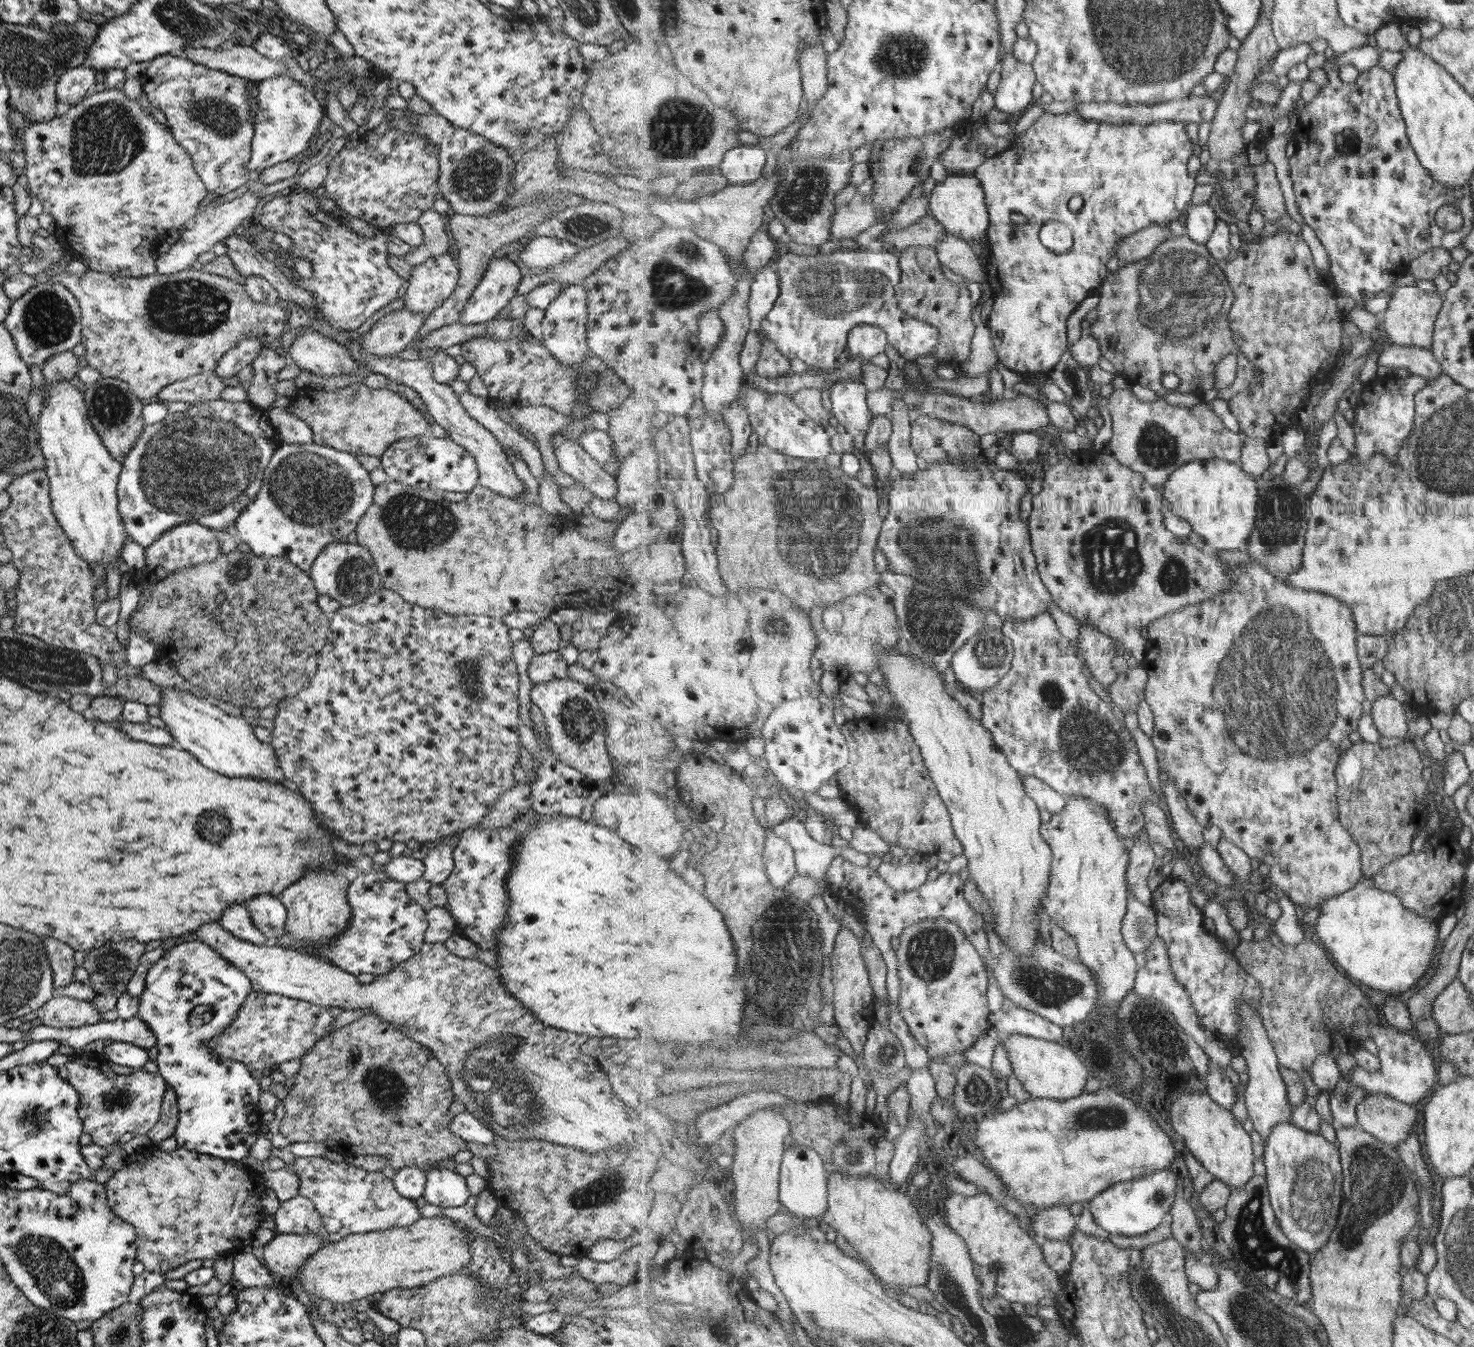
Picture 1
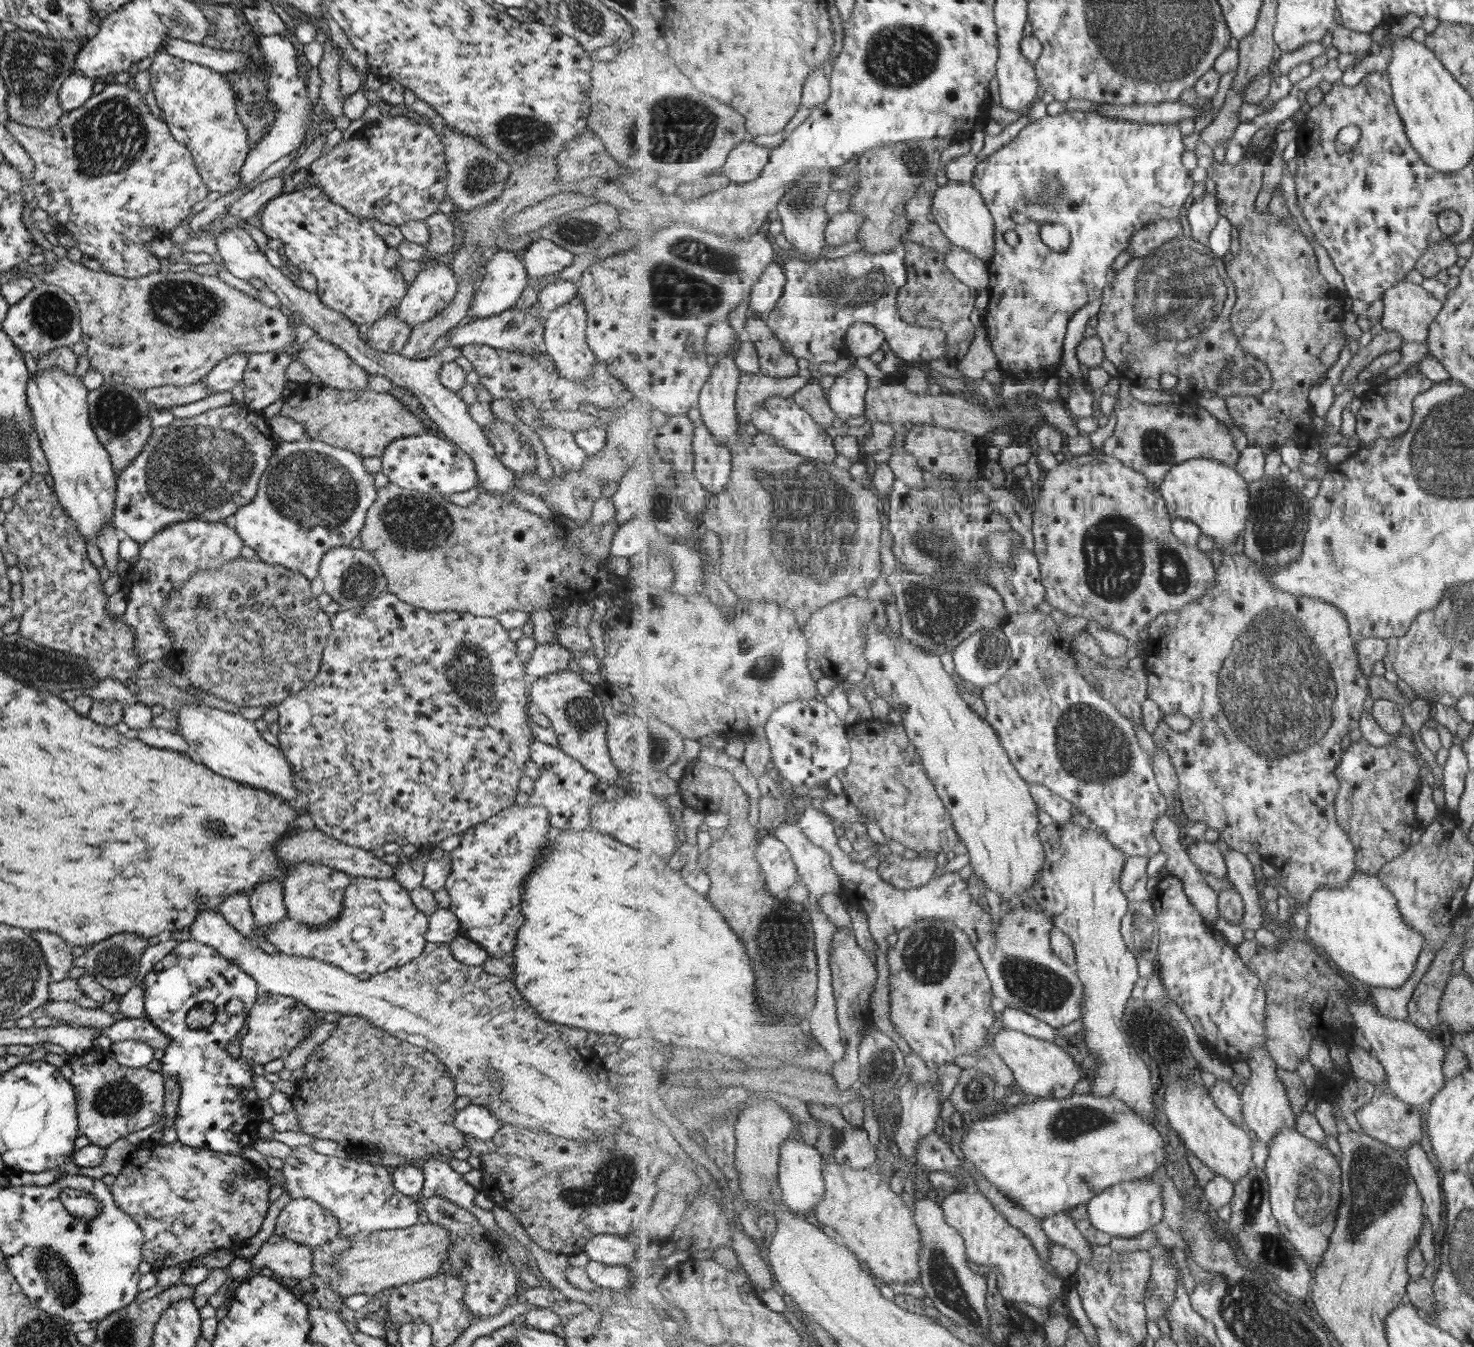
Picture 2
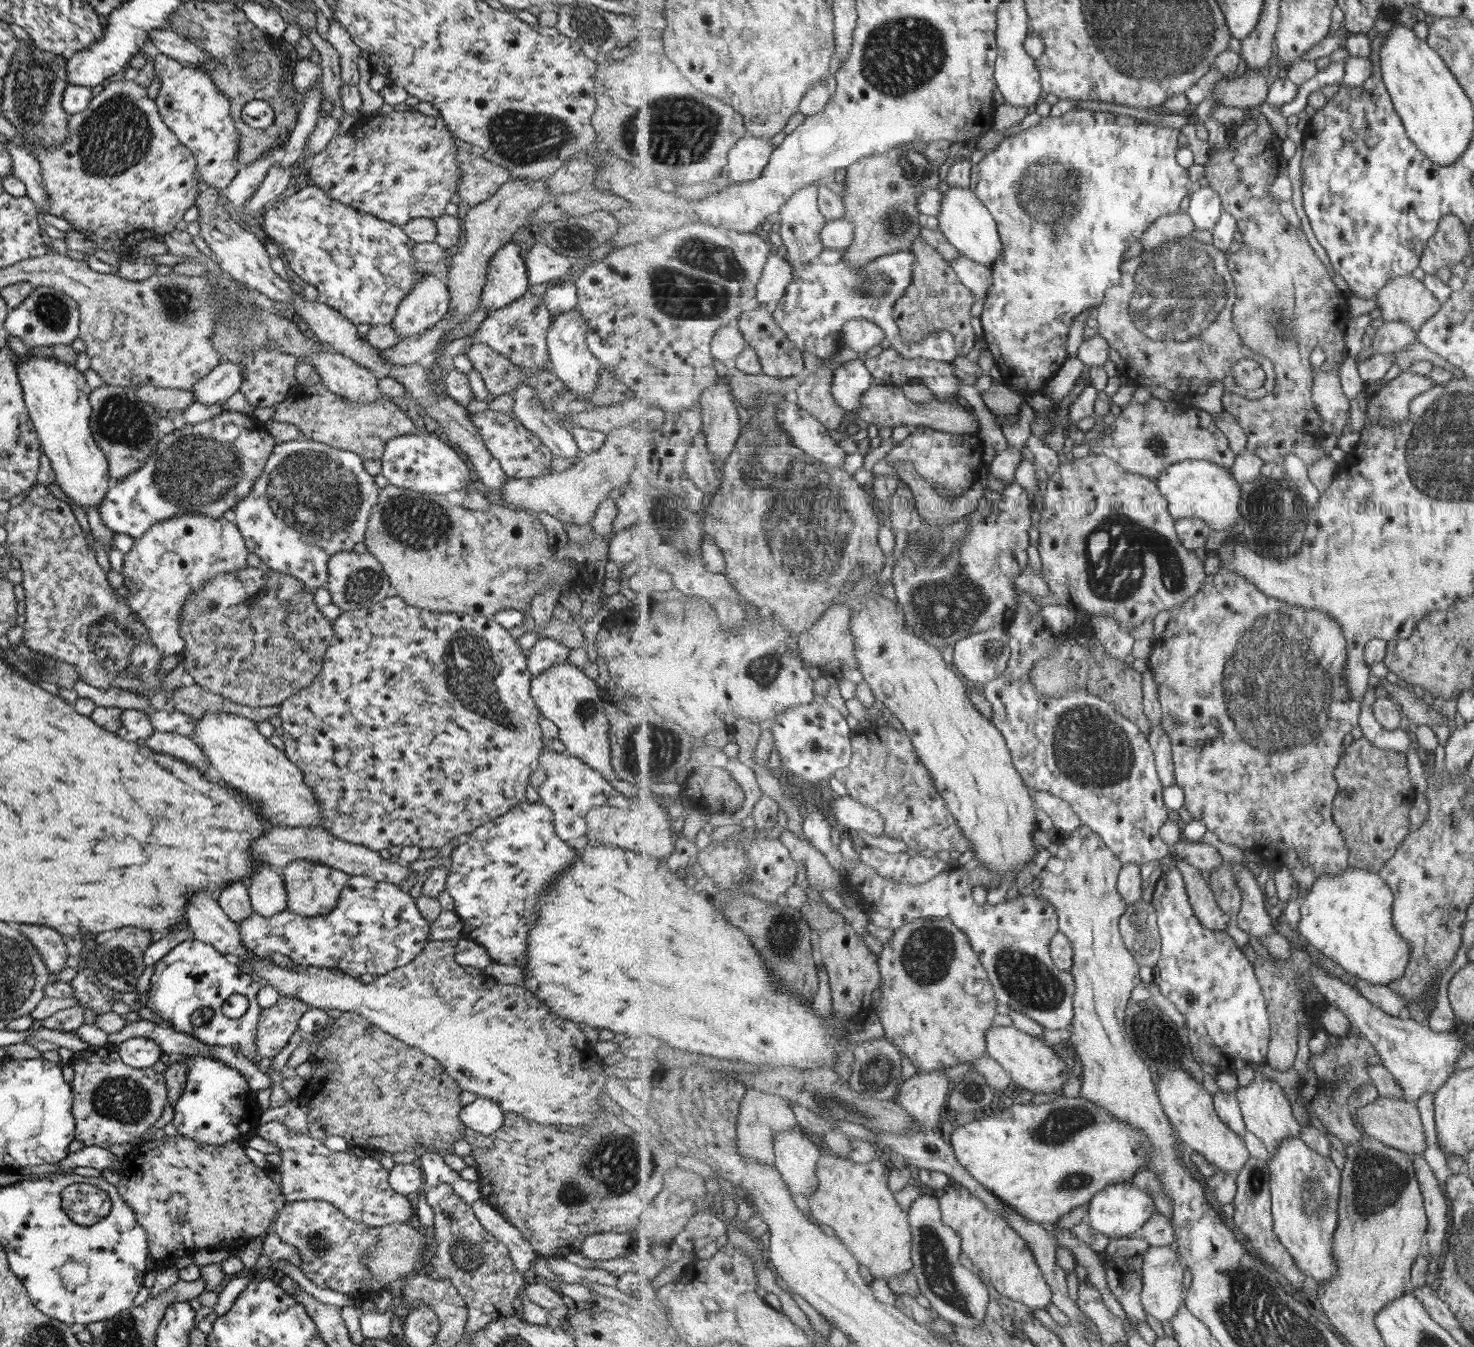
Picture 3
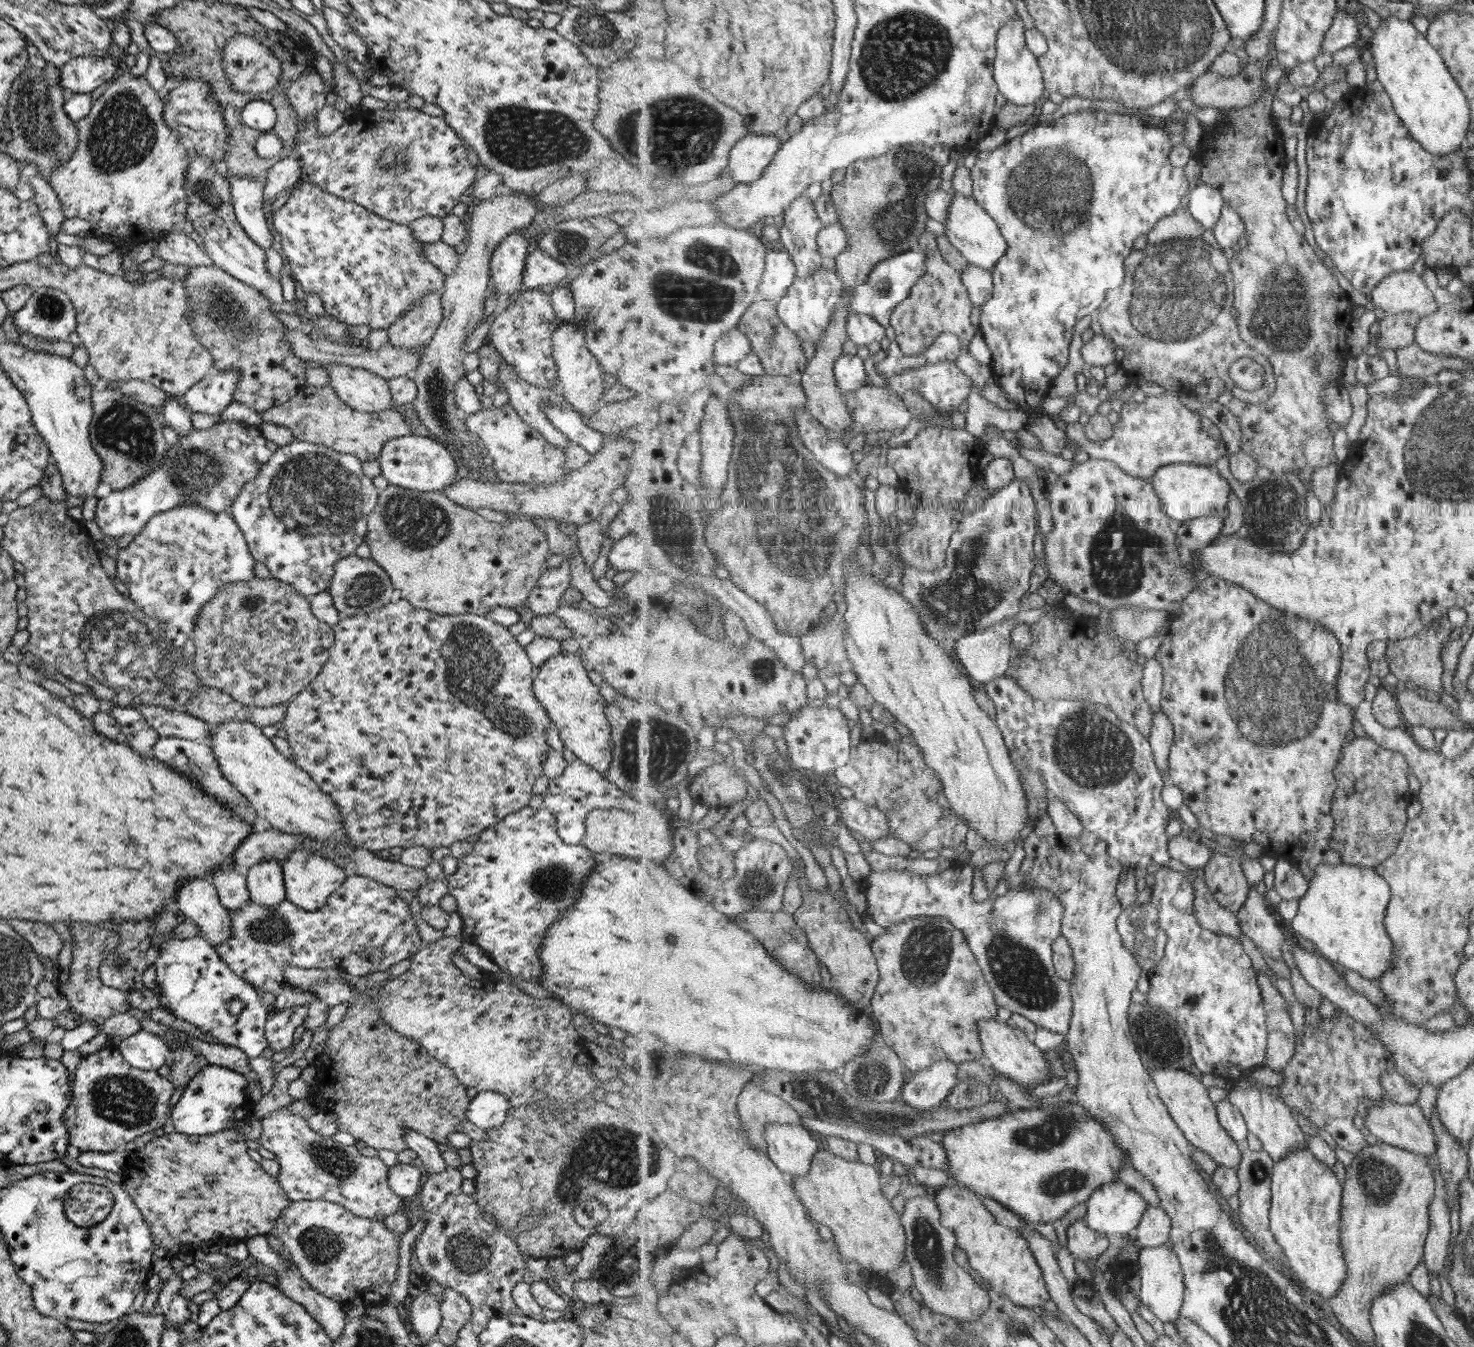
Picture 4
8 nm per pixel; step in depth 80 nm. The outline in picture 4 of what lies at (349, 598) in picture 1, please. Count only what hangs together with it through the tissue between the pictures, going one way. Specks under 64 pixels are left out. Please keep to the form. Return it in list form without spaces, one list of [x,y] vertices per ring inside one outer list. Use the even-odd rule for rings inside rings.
[[[353,554],[335,561],[327,592],[332,600],[333,608],[341,616],[353,616],[386,606],[393,594],[392,589],[387,574],[381,567],[375,565],[374,559],[360,558]]]

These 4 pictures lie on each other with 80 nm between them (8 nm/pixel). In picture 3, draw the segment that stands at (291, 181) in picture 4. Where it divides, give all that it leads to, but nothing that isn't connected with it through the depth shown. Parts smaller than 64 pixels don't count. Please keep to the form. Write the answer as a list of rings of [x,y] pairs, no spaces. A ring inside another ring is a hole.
[[[273,163],[265,173],[265,176],[262,177],[257,190],[251,195],[251,198],[241,211],[253,214],[260,213],[262,206],[265,206],[271,200],[275,200],[287,188],[293,180],[292,175],[296,170],[297,166],[281,168],[277,163]]]

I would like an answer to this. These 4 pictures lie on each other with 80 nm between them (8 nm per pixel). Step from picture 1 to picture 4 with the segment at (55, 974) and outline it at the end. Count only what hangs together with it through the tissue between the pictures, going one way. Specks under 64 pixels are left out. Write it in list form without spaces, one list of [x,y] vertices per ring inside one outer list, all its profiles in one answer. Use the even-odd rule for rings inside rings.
[[[9,920],[9,926],[29,943],[29,946],[41,960],[42,958],[51,958],[53,964],[56,965],[56,956],[63,945],[63,941],[49,924]]]

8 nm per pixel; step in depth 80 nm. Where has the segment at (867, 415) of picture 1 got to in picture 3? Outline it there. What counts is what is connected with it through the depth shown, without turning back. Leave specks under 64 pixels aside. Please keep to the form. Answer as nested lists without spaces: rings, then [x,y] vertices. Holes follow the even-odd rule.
[[[849,360],[834,372],[832,393],[846,413],[860,408],[860,398],[874,381],[865,360]]]

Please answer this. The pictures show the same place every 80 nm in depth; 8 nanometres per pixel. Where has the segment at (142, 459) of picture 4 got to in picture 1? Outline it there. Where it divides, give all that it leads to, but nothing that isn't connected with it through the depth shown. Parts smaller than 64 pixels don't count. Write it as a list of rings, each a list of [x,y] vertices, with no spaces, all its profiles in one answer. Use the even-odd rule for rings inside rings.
[[[101,377],[83,389],[82,397],[93,430],[99,435],[113,460],[121,463],[124,456],[133,448],[144,427],[141,420],[141,402],[130,392],[125,382],[115,378]]]

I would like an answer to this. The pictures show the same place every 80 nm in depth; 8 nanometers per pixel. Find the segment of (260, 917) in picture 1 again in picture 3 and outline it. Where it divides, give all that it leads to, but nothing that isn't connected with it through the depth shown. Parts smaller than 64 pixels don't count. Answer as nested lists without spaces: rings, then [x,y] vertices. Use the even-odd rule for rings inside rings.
[[[267,863],[259,865],[247,880],[250,907],[270,917],[286,908],[286,892],[281,875]]]

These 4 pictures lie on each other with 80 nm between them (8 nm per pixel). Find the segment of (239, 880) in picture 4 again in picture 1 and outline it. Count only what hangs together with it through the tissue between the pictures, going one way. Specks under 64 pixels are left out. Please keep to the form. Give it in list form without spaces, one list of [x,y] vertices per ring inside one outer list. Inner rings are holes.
[[[245,901],[230,904],[224,908],[218,923],[238,939],[263,946],[269,942],[264,934],[253,926],[249,918],[248,908]]]

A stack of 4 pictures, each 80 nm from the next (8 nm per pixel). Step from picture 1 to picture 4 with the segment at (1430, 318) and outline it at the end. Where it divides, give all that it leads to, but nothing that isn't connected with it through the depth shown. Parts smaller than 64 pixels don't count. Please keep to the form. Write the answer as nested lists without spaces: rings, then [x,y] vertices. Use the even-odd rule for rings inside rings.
[[[1413,269],[1391,273],[1385,277],[1370,296],[1373,304],[1380,307],[1390,319],[1401,313],[1422,316],[1433,314],[1440,305],[1421,275]]]

